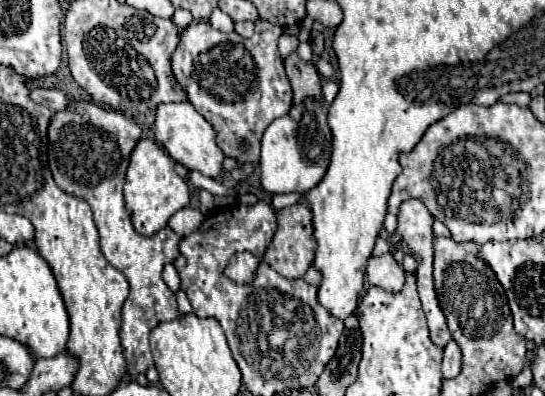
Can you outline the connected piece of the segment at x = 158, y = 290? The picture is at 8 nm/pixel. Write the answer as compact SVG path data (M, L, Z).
M69 100L65 110L53 114L47 138L47 158L55 184L63 192L83 198L91 206L101 238L101 252L119 272L123 272L129 282L129 298L123 306L121 344L127 360L127 374L143 374L153 366L149 348L151 330L159 322L175 320L179 316L175 294L163 282L161 272L167 262L175 262L179 256L181 238L169 226L153 236L141 236L131 226L131 216L123 200L123 184L129 156L141 138L141 128L123 112L105 110L87 100Z

